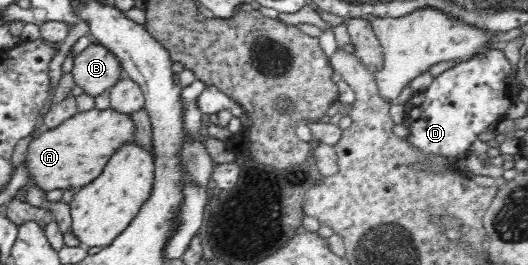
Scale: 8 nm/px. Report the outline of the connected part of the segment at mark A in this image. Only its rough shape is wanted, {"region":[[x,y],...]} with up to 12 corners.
{"region":[[113,108],[73,115],[25,155],[43,191],[79,189],[134,141]]}

